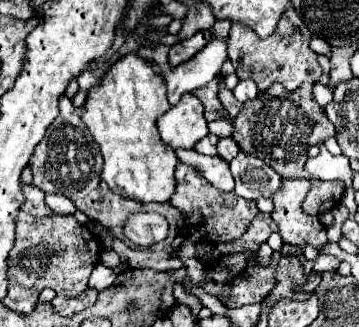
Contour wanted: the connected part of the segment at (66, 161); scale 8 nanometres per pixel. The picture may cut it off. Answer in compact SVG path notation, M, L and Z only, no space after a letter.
M61 96L59 100L61 114L49 126L45 138L37 144L33 158L31 158L31 170L33 170L33 184L41 188L45 194L65 194L67 198L73 200L77 210L81 210L89 220L105 226L107 230L113 232L115 238L121 242L127 240L123 236L123 224L129 214L133 212L157 212L167 218L169 222L169 240L163 240L155 246L147 246L143 250L165 250L165 252L177 252L177 248L183 242L183 216L177 208L173 208L169 202L167 204L141 204L129 198L123 198L115 192L109 190L109 186L101 180L101 166L103 158L99 152L97 142L93 140L89 128L81 122L83 108L73 106L73 102L67 96Z

